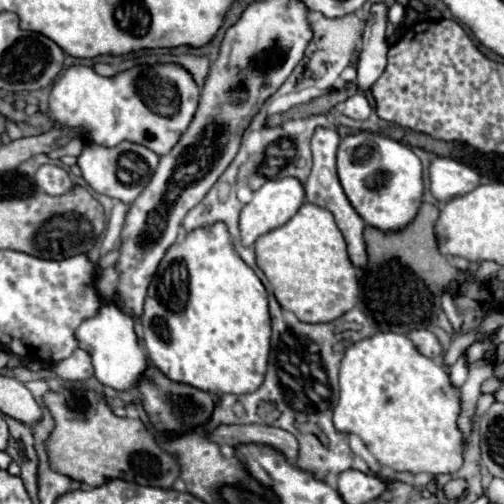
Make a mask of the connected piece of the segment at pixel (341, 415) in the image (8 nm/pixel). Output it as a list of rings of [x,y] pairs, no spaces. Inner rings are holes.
[[[377,332],[347,348],[333,426],[337,432],[357,434],[381,466],[413,474],[455,474],[463,464],[457,416],[459,394],[451,388],[449,374],[437,360],[421,356],[407,336]]]

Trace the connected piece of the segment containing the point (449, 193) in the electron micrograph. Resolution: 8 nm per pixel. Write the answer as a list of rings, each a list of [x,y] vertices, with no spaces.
[[[435,156],[429,164],[431,194],[445,204],[455,196],[463,196],[479,186],[479,174],[463,162]]]

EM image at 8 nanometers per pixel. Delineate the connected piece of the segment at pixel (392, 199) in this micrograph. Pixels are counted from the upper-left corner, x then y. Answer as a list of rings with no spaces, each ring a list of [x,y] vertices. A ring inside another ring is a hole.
[[[361,130],[341,138],[337,172],[351,206],[365,224],[379,230],[401,230],[417,216],[423,202],[423,166],[411,148],[389,136]]]

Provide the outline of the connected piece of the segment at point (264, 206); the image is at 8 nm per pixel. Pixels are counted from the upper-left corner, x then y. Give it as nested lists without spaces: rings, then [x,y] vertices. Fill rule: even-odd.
[[[281,178],[281,180],[267,180],[251,198],[249,204],[243,206],[241,210],[241,242],[245,246],[253,246],[253,242],[261,236],[271,232],[273,228],[283,226],[291,216],[295,216],[295,212],[299,210],[299,206],[305,202],[305,190],[303,184],[297,178]]]

